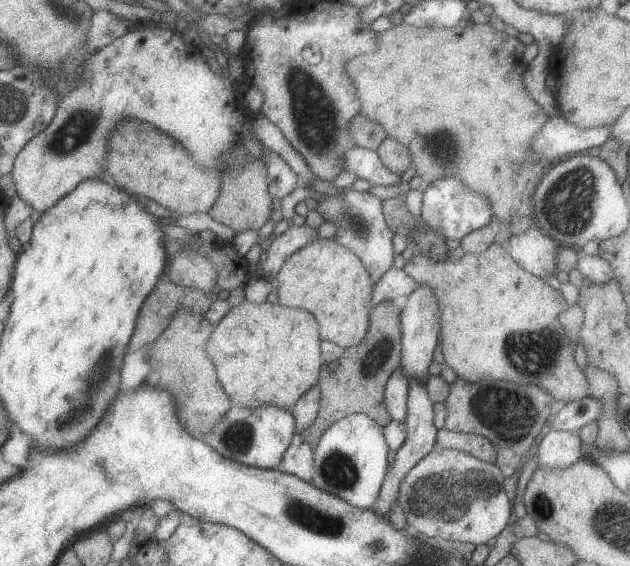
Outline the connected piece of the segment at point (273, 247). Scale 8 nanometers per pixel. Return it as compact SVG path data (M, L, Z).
M291 224L286 232L271 241L271 245L267 249L267 260L261 264L263 277L275 279L276 275L281 271L282 265L287 261L288 257L293 255L295 250L301 249L310 241L318 238L318 229L303 225Z

